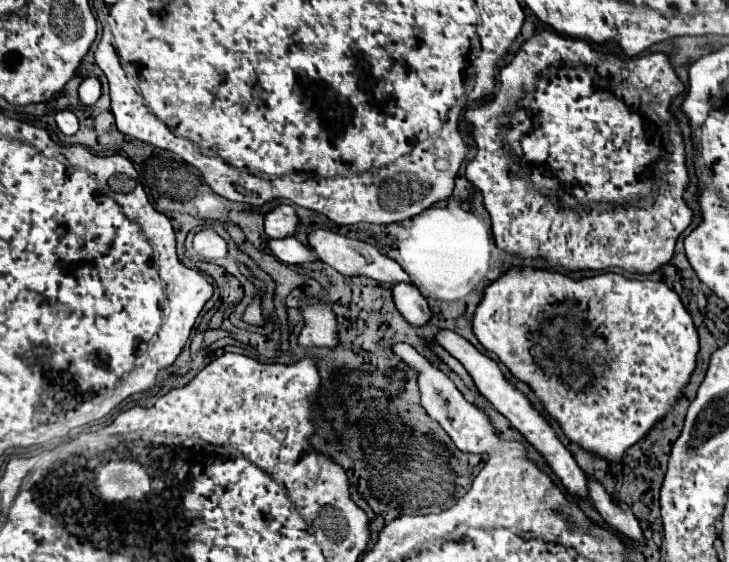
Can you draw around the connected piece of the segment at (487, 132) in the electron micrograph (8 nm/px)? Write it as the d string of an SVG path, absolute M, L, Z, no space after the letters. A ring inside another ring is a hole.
M540 32L526 40L522 48L516 52L514 60L500 70L500 92L484 106L472 108L466 112L466 120L472 124L472 136L478 146L478 154L468 162L466 166L466 178L470 184L480 190L484 196L484 206L492 216L494 226L494 238L496 244L510 252L524 258L536 258L544 256L548 264L558 264L568 270L606 270L606 268L622 268L628 272L640 272L648 274L664 266L676 246L676 238L688 228L692 220L692 210L686 206L682 194L688 186L688 172L686 172L686 154L684 154L684 142L680 138L680 130L676 126L676 120L668 112L670 98L680 94L684 90L682 82L678 80L676 72L672 70L668 56L662 52L646 54L632 60L618 60L614 56L602 56L594 50L590 50L590 44L576 38L566 38L556 32ZM514 154L520 154L520 164L526 164L526 176L516 176L510 168L514 164Z

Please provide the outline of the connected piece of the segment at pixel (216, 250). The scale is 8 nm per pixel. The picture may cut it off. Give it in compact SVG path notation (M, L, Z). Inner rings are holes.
M204 228L194 236L194 250L202 258L222 258L226 256L226 242L215 231Z

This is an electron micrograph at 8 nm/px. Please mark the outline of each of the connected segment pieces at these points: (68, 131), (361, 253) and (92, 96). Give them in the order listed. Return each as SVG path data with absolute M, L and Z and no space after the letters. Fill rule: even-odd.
M60 110L60 112L56 112L54 118L56 118L56 124L58 124L62 134L72 136L78 132L78 118L72 110Z
M312 228L312 230L308 232L308 242L310 242L312 250L318 254L318 258L320 258L322 262L326 262L328 266L336 268L340 274L346 274L346 276L364 274L364 276L376 280L378 284L410 282L408 274L406 274L392 258L380 254L372 244L366 244L366 242L360 242L360 240L354 240L354 238L342 236L342 234L332 232L332 230L324 230L324 228Z
M90 76L90 78L86 78L82 84L80 84L80 102L84 104L84 106L92 106L92 104L96 104L98 102L98 98L100 98L100 82L98 82L98 78L94 78L94 76Z

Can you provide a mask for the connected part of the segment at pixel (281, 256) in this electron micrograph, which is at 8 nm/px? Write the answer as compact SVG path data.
M294 236L268 238L268 248L284 264L304 264L304 262L316 260L316 254L306 246L302 246Z

